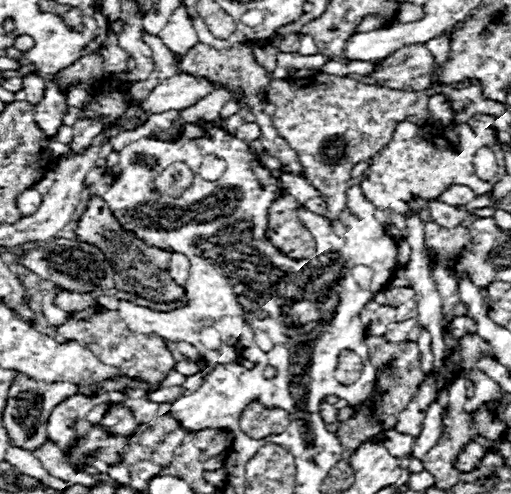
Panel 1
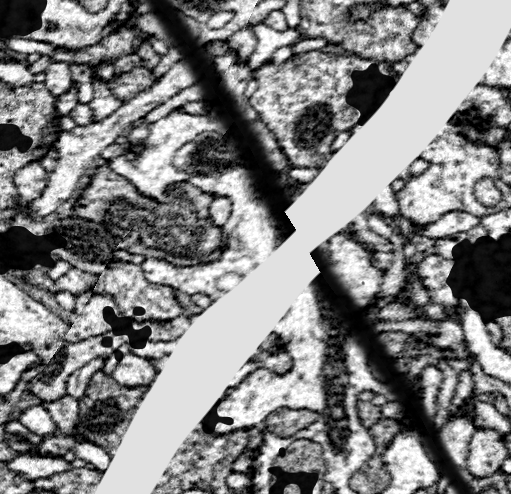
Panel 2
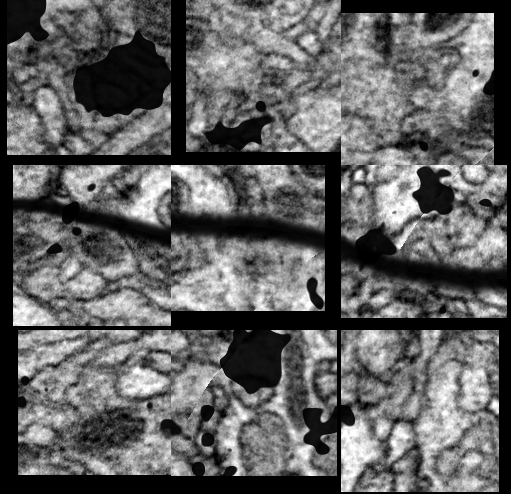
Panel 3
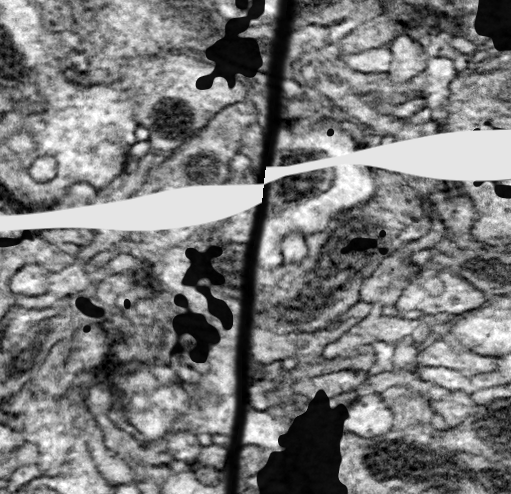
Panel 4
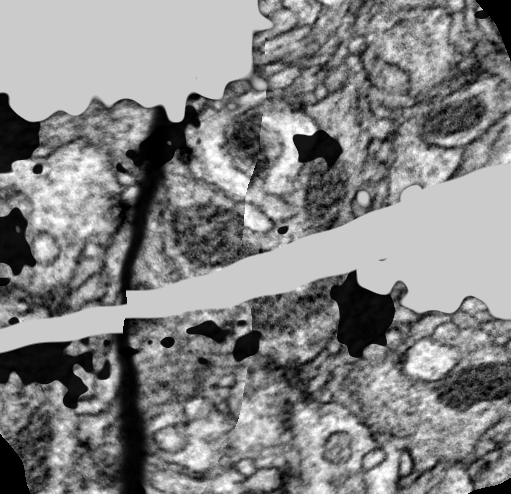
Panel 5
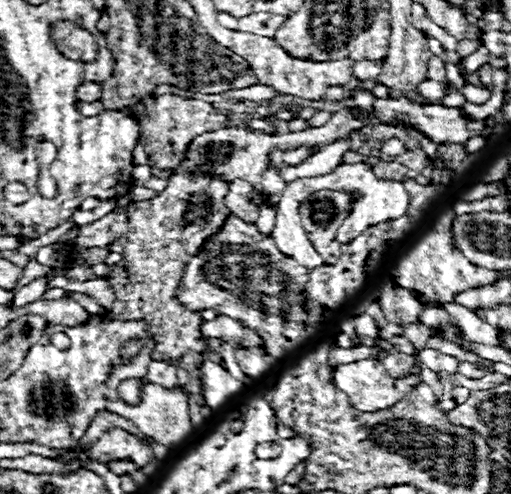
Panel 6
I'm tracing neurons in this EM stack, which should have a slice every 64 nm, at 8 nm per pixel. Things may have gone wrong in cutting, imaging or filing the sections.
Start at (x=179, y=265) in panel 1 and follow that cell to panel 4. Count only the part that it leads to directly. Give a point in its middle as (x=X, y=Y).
(x=293, y=247)

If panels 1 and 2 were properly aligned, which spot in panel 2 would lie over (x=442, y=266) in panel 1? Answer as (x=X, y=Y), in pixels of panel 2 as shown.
(x=441, y=293)

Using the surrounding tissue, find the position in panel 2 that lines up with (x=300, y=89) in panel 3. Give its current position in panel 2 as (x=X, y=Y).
(x=264, y=65)

